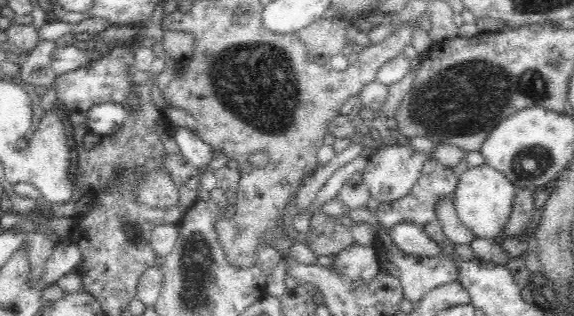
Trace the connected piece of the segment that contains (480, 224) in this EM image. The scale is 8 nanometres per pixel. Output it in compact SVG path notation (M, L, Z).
M482 164L476 167L468 165L468 168L458 176L458 184L452 199L460 222L472 231L474 237L498 240L508 222L515 195L513 184L502 172Z

